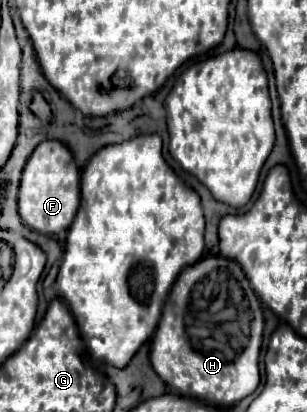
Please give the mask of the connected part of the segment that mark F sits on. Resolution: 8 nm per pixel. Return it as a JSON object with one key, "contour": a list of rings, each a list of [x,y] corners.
{"contour":[[[58,140],[40,142],[34,148],[22,172],[18,192],[18,214],[22,222],[40,234],[56,236],[70,228],[76,216],[78,202],[80,202],[80,172],[78,166],[74,164],[70,150]]]}

